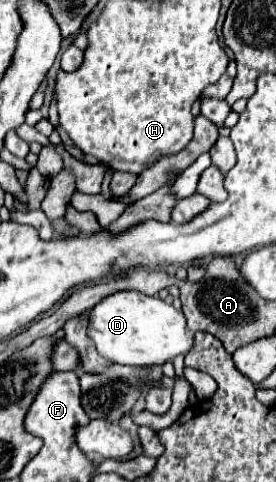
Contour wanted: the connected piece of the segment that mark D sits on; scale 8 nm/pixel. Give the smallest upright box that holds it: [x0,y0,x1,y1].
[86,290,192,366]

